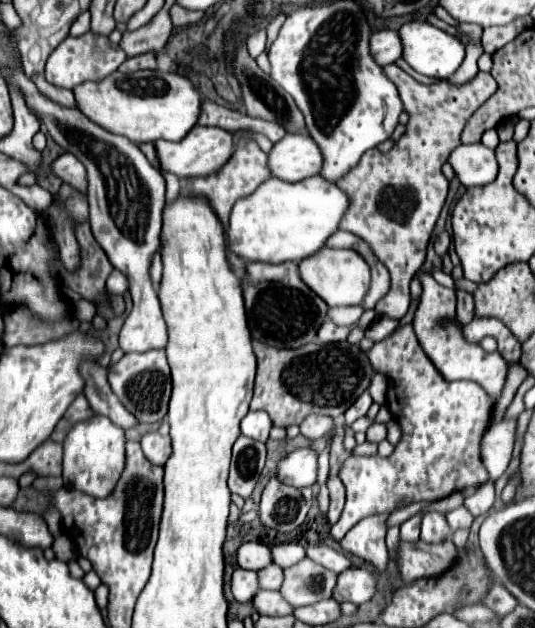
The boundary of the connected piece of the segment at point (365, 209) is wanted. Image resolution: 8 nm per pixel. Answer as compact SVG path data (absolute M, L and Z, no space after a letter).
M386 65L384 73L396 83L404 111L410 115L406 133L390 153L366 151L358 165L336 185L350 197L342 229L362 237L392 277L392 287L376 303L376 313L402 319L410 307L410 281L424 263L428 241L448 195L450 183L442 173L442 165L448 161L450 151L462 143L460 135L468 117L494 95L496 81L490 73L480 71L462 87L454 87L448 81L420 85L398 65Z

